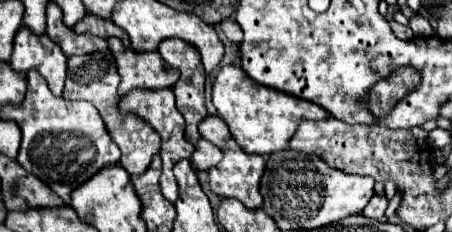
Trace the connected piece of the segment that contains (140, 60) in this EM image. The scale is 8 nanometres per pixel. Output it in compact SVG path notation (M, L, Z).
M110 37L108 45L118 63L120 81L120 97L124 97L130 89L162 89L172 87L178 81L178 69L164 63L158 51L138 53L132 47L126 49L118 37Z

